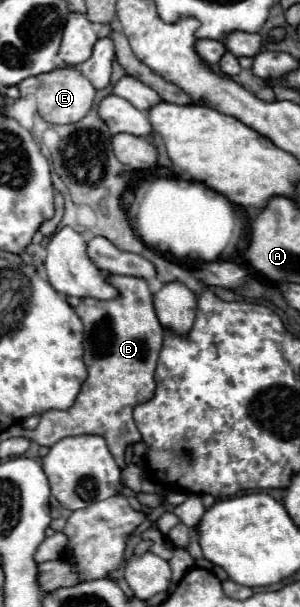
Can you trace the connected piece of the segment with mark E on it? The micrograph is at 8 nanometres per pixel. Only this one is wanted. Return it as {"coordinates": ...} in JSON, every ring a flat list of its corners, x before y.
{"coordinates":[[73,66,57,68,57,70,49,72,49,74,31,76,27,80,23,80,17,88,19,88,23,98,33,96,37,100,37,110,39,110,41,118,51,122,51,124,73,124,73,122,79,122,83,116,87,116,87,112,93,106,93,98,95,98,93,84]]}

